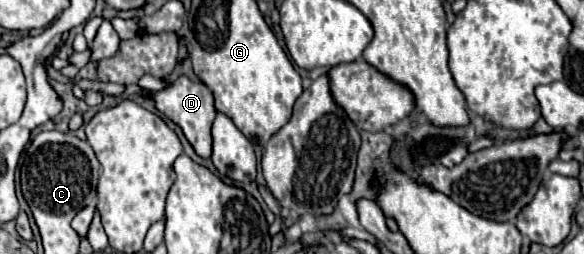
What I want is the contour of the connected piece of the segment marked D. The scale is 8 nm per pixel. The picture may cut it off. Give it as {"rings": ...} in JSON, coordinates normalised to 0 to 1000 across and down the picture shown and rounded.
{"rings":[[[307,299],[296,331],[279,346],[276,362],[265,362],[262,386],[265,386],[269,433],[310,496],[317,543],[327,559],[334,598],[344,622],[358,622],[361,614],[361,488],[368,472],[365,362],[348,323],[330,323],[320,299]]]}

